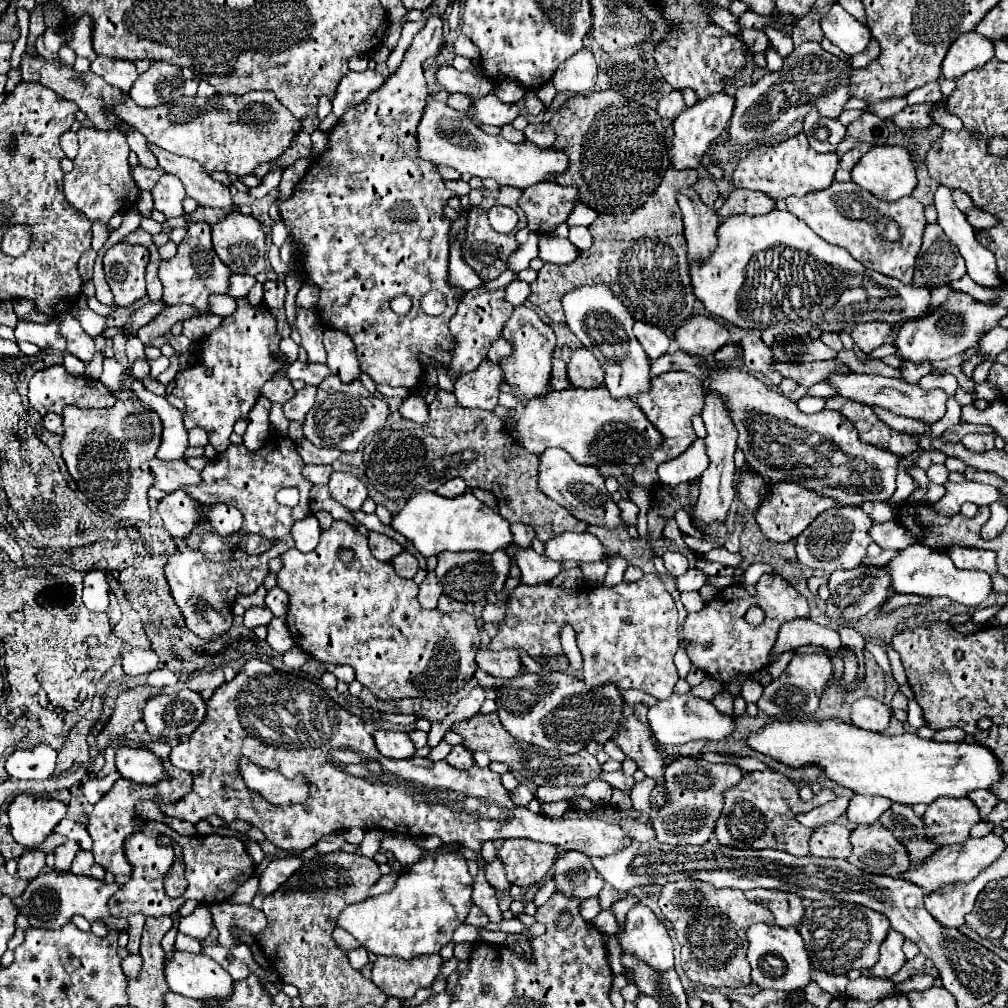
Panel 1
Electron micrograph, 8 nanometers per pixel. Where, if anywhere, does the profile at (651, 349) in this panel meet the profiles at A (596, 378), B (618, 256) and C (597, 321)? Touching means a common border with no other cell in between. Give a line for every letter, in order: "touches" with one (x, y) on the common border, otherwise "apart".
A: apart
B: touches (651, 324)
C: touches (639, 342)

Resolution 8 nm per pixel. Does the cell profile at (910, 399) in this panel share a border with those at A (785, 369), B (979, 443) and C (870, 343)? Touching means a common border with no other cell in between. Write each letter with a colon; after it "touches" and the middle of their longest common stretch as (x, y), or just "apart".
A: touches (838, 373)
B: apart
C: apart

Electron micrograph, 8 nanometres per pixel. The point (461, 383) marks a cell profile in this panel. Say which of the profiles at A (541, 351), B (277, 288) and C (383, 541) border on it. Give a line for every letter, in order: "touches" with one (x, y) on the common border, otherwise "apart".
A: touches (502, 372)
B: apart
C: apart

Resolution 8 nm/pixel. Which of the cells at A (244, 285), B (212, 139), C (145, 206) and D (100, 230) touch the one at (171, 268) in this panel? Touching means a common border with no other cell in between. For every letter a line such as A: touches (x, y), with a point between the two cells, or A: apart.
A: touches (229, 283)
B: apart
C: apart
D: apart

